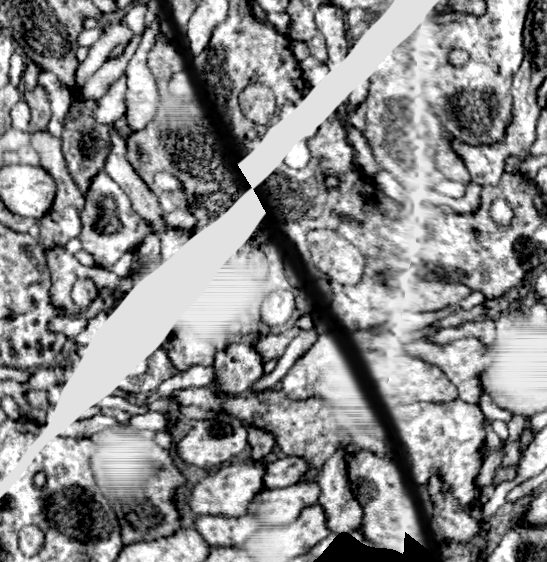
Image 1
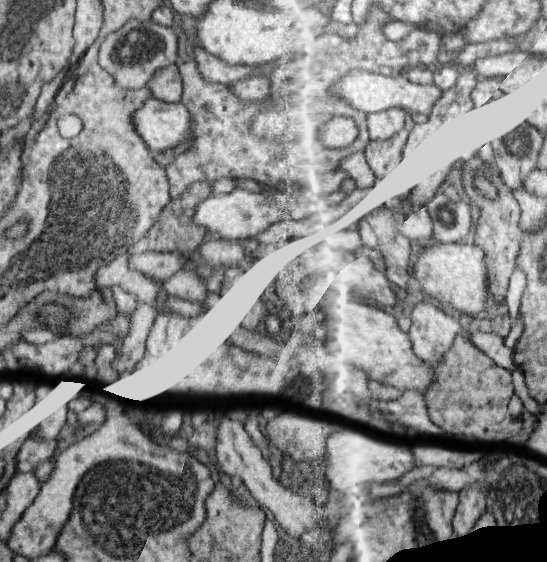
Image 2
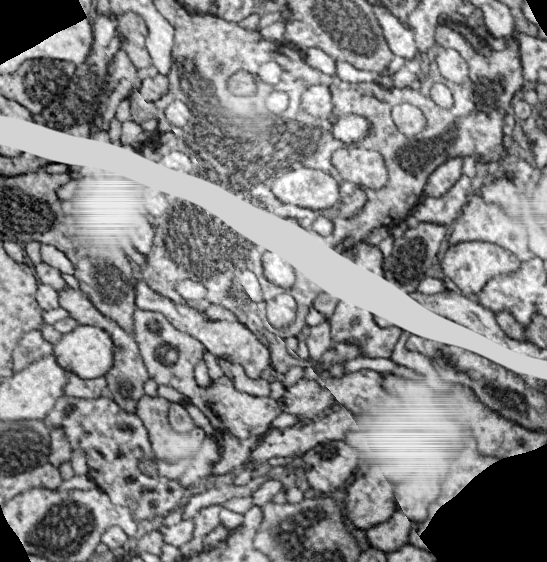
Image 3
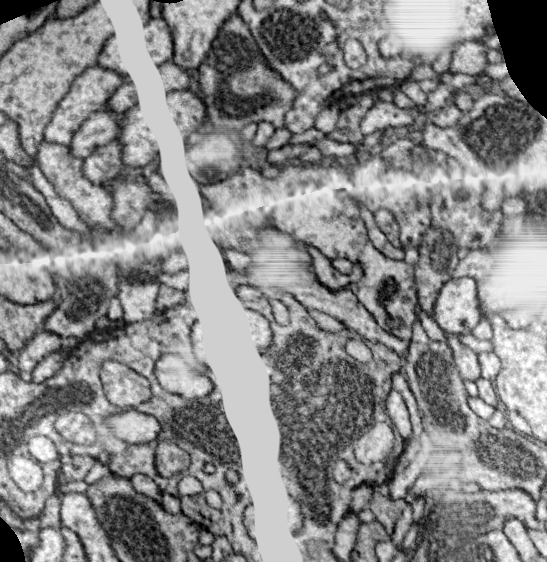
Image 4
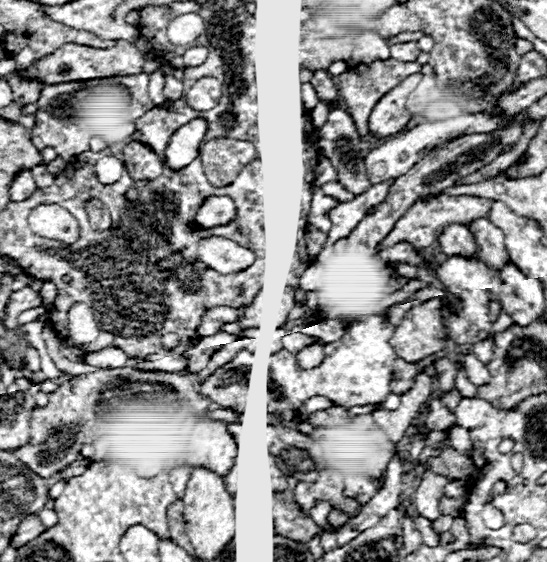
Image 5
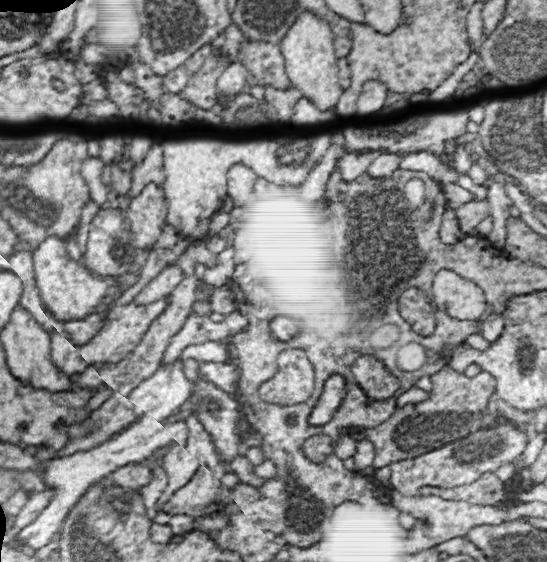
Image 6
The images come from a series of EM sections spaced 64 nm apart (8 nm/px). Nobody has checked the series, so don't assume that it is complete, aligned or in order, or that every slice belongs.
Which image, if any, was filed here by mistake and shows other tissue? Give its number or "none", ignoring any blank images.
2

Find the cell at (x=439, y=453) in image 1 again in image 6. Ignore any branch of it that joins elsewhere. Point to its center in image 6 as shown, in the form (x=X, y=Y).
(x=150, y=493)

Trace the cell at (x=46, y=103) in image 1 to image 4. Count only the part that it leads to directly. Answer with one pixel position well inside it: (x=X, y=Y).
(x=486, y=390)

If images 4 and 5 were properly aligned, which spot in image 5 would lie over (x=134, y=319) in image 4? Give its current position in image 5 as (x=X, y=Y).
(x=312, y=199)

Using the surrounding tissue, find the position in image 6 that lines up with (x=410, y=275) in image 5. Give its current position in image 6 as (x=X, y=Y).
(x=124, y=281)

